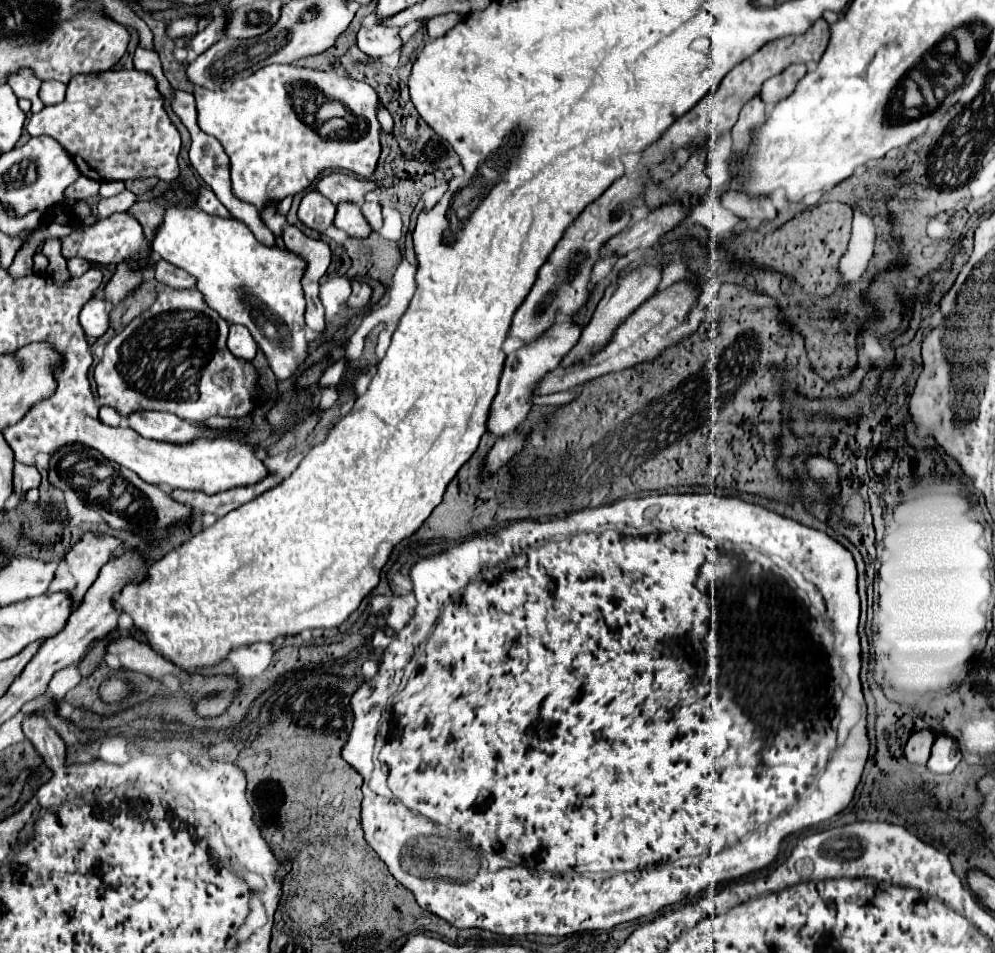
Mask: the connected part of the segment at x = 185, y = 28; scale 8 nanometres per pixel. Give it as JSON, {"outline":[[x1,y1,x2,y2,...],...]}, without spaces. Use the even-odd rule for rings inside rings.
{"outline":[[179,19,179,21,173,21,167,27,167,33,169,33,171,39,181,37,181,35,189,35,189,33,197,33,197,19]]}

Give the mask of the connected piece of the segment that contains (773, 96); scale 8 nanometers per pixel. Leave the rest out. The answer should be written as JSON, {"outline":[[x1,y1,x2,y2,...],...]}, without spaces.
{"outline":[[793,65,791,69,787,69,787,73,781,73,779,77,765,81,761,91,761,101,765,103,765,107,771,109,777,101,789,97,795,91,799,79,805,75,805,71,805,65]]}

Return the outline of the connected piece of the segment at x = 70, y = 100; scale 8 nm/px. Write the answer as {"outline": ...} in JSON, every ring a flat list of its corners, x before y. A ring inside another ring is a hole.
{"outline":[[107,71,95,77,75,77,67,85,67,99,57,105,47,105,39,113,33,113,27,131,31,137,53,137,67,149,67,153,77,163,81,175,97,179,97,181,127,181,127,179,143,179,143,177,159,177,161,181,175,185,179,183,179,149,181,137,175,125,169,121,163,109,163,97,157,91,157,83,151,75,143,71]]}

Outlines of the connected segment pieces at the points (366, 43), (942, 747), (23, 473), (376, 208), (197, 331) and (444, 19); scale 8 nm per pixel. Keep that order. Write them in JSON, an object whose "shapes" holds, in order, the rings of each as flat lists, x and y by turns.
{"shapes":[[[375,25,371,29,361,27,357,33,357,47,375,59,381,59,399,51,401,45,403,45,403,39,397,27,385,27,385,25]],[[941,733,933,745,927,769,937,775,949,775,959,761,961,761,959,743,949,733]],[[15,461,13,465,13,485,15,485,15,497,19,501,25,499,25,491,39,487,41,483,41,475,33,465,23,465,19,461]],[[363,203,363,215,367,219,367,223,371,225,373,231,379,231,383,225,383,217,381,217,381,205,379,203]],[[193,289,163,291,147,311,135,317,121,333,113,337,113,341,107,343,105,355,95,367,99,405,117,409,121,417,127,417,127,413,139,409,155,409,169,411,179,419,189,421,203,421,213,415,237,419,251,413,259,373,249,361,239,361,231,355,225,345,227,333,227,321,223,321,219,313,205,305,201,293,195,293]],[[447,13,447,15,433,17,433,19,427,23,429,37,435,39,435,37,439,37,439,35,445,35,445,33,447,33,449,29,453,29,461,19,463,19,463,15,457,15,457,13]]]}

